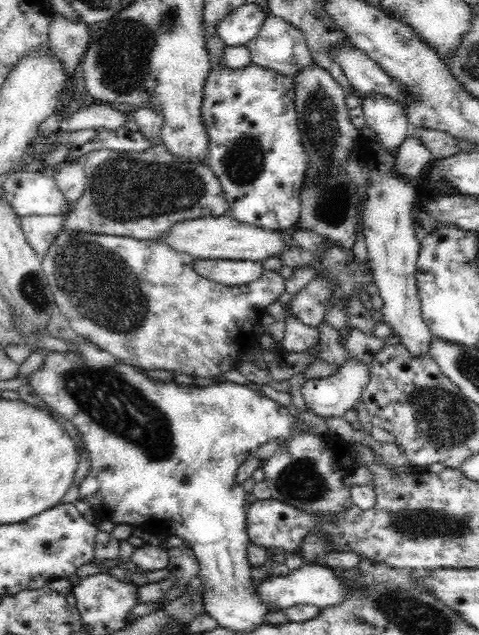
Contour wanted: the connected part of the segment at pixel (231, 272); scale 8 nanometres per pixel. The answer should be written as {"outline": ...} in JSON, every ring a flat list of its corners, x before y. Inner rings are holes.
{"outline":[[195,259,192,268,201,277,229,287,251,284,260,279,265,270,258,261,226,259]]}

